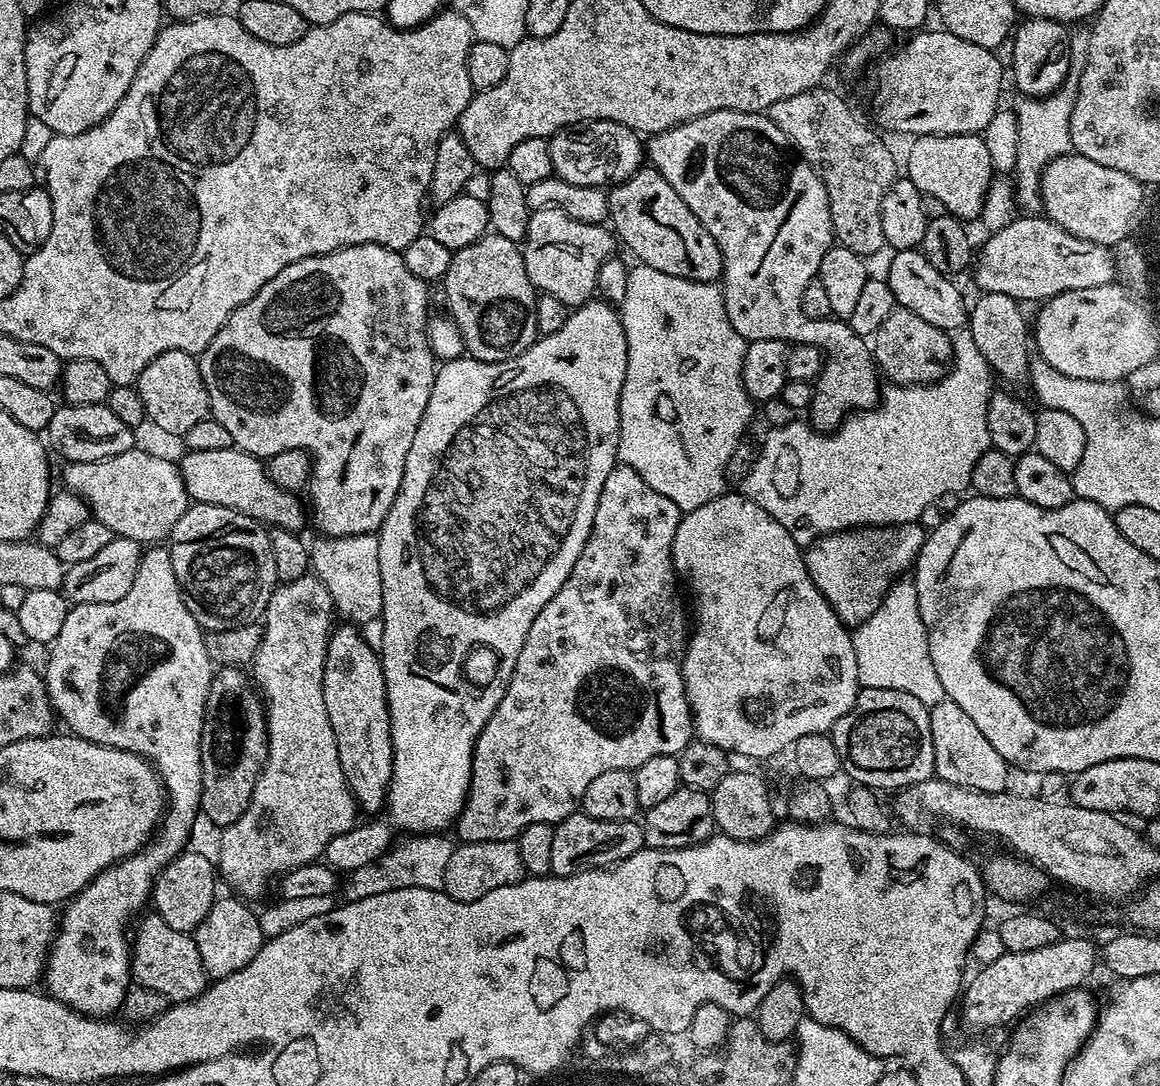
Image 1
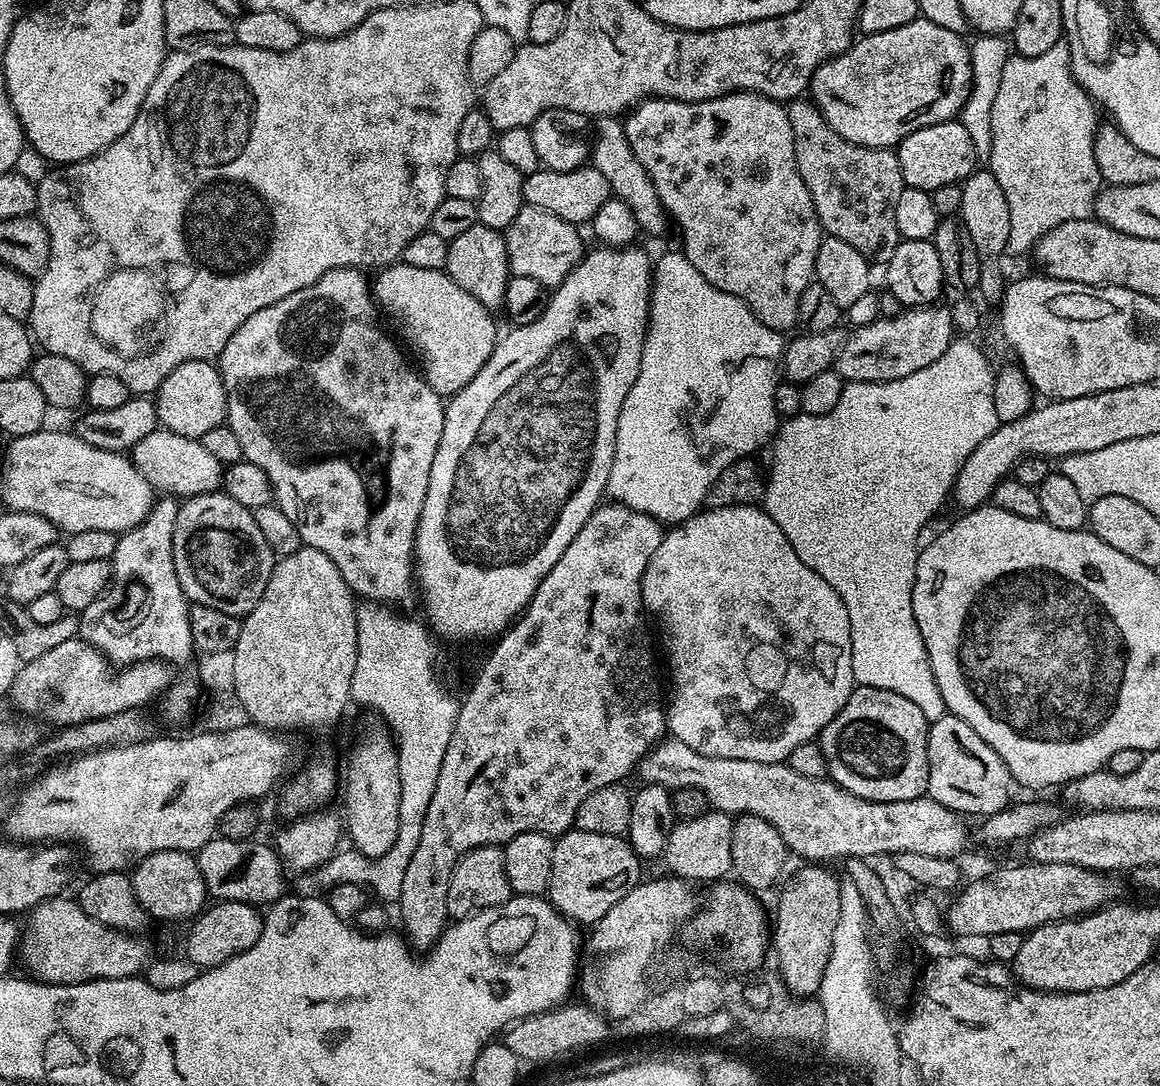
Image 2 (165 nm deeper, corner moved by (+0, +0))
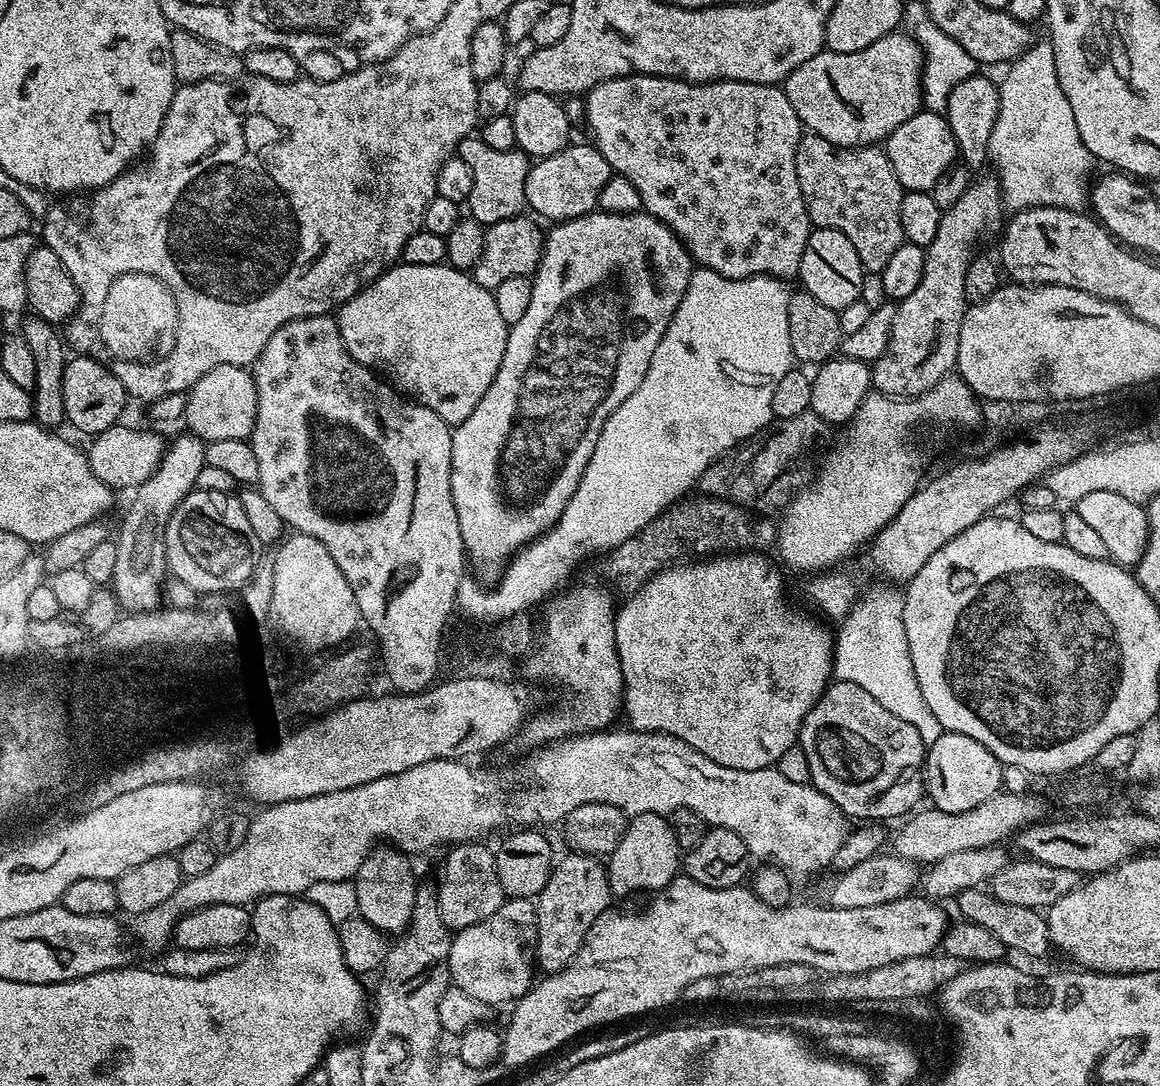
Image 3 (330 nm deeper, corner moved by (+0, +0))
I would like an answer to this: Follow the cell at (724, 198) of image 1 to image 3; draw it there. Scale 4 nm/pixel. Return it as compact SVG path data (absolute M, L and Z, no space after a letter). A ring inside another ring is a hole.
M619 76L590 89L584 100L584 110L586 124L592 127L591 139L602 154L602 158L610 162L615 175L630 178L630 183L637 188L638 194L642 197L643 211L661 220L686 245L688 253L699 267L709 268L726 278L735 280L747 276L799 277L802 254L806 250L808 235L812 233L814 225L808 218L804 195L798 186L796 151L802 135L802 125L798 114L794 114L794 106L790 106L790 98L786 98L783 87L733 80L691 84L685 80L671 80L665 76Z

